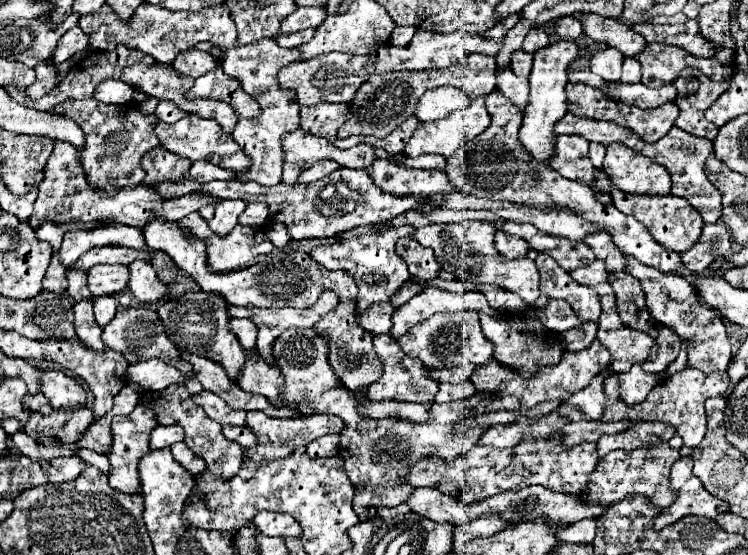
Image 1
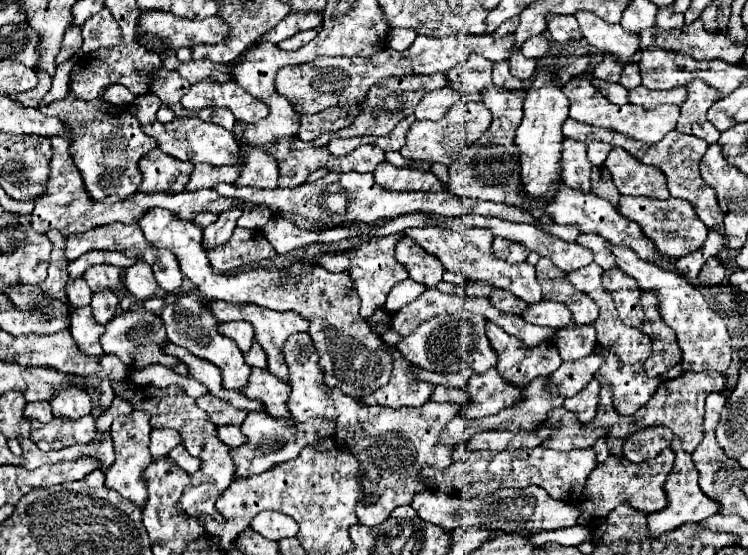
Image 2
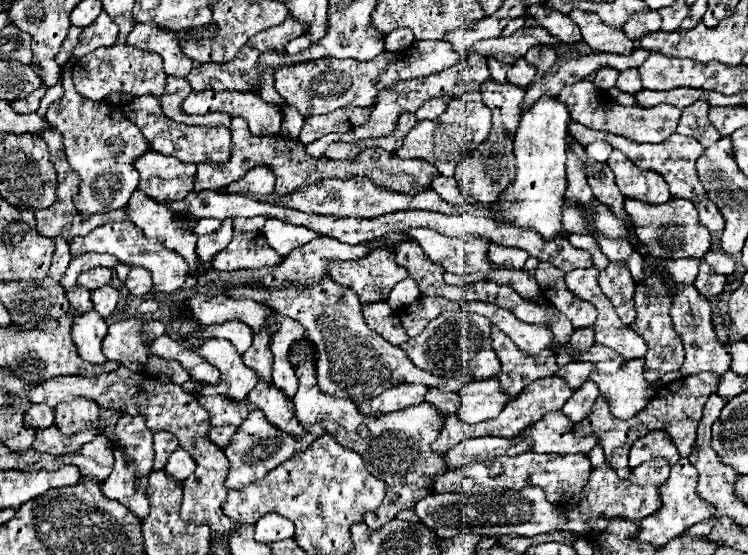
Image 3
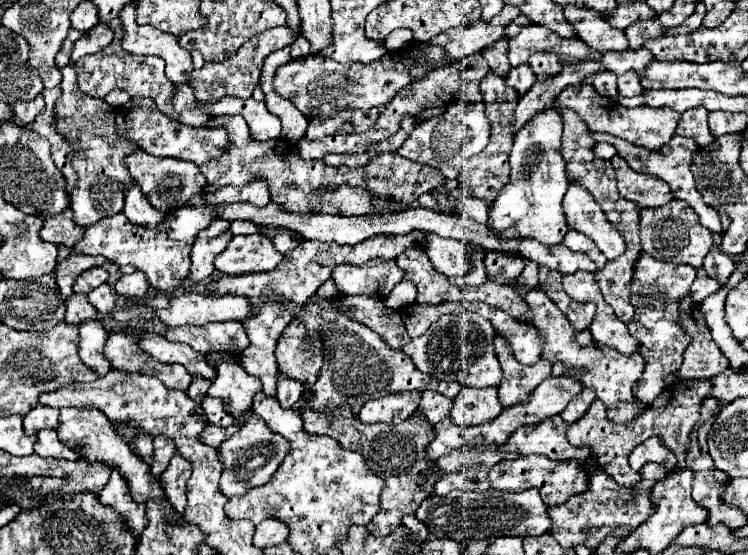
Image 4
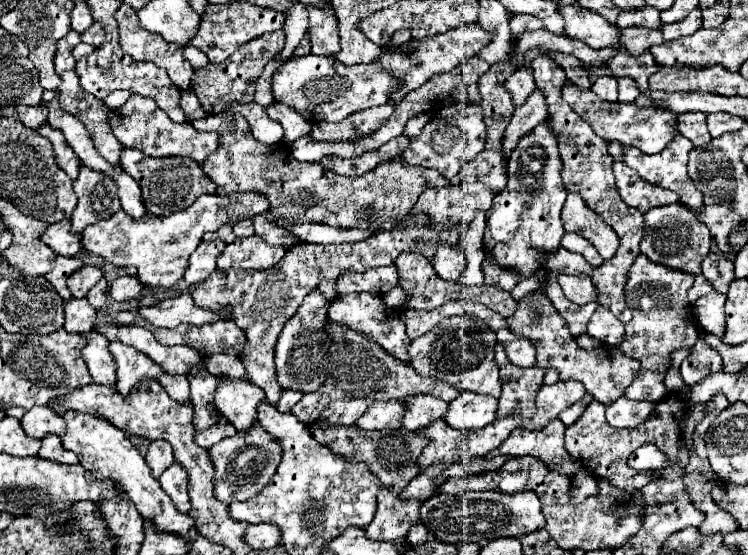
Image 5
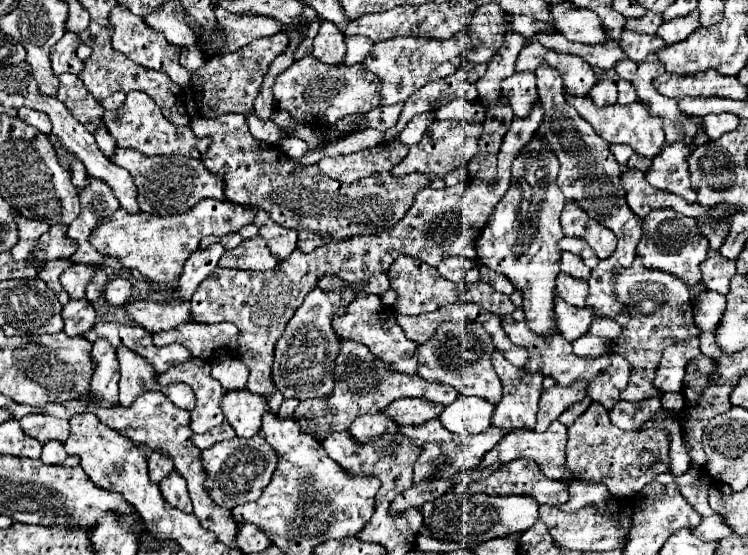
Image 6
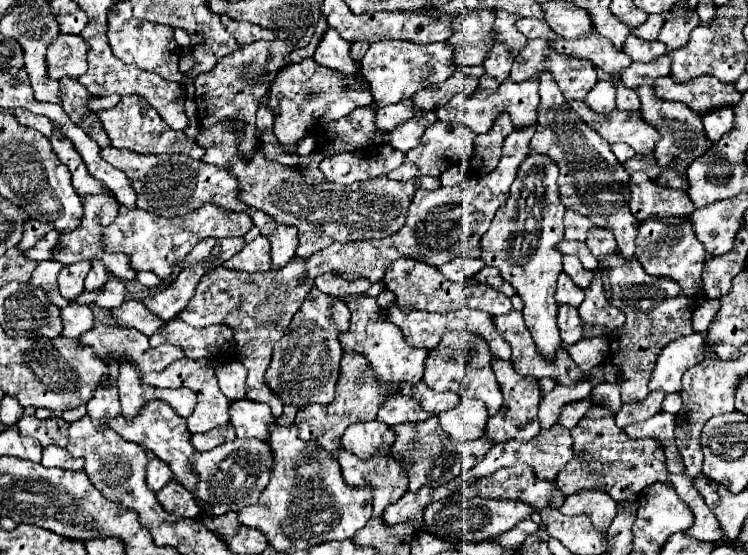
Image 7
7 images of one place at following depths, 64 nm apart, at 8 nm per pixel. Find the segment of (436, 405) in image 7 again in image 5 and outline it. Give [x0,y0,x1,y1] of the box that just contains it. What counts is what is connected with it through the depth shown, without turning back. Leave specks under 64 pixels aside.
[292,322,460,428]

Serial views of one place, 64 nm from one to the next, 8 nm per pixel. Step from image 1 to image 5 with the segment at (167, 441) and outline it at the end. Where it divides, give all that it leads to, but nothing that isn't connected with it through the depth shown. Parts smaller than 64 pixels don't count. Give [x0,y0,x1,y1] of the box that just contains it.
[146,440,174,478]

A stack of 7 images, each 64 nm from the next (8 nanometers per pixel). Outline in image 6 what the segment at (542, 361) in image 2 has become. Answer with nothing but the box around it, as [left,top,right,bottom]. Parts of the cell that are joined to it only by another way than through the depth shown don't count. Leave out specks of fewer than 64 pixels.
[492,352,542,434]

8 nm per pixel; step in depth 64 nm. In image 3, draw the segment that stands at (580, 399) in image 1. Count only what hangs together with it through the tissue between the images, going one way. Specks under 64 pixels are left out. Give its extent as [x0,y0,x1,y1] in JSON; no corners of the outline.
[562,380,598,422]

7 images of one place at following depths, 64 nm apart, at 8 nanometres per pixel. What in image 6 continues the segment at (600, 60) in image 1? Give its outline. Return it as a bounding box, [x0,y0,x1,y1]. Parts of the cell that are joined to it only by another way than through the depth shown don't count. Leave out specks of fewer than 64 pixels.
[588,80,616,108]

